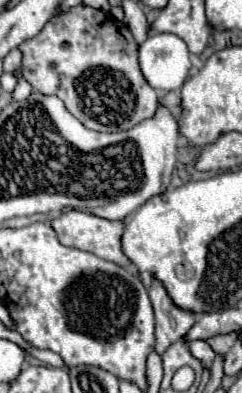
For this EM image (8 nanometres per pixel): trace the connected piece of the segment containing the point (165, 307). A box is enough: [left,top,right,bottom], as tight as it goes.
[149,277,195,355]

